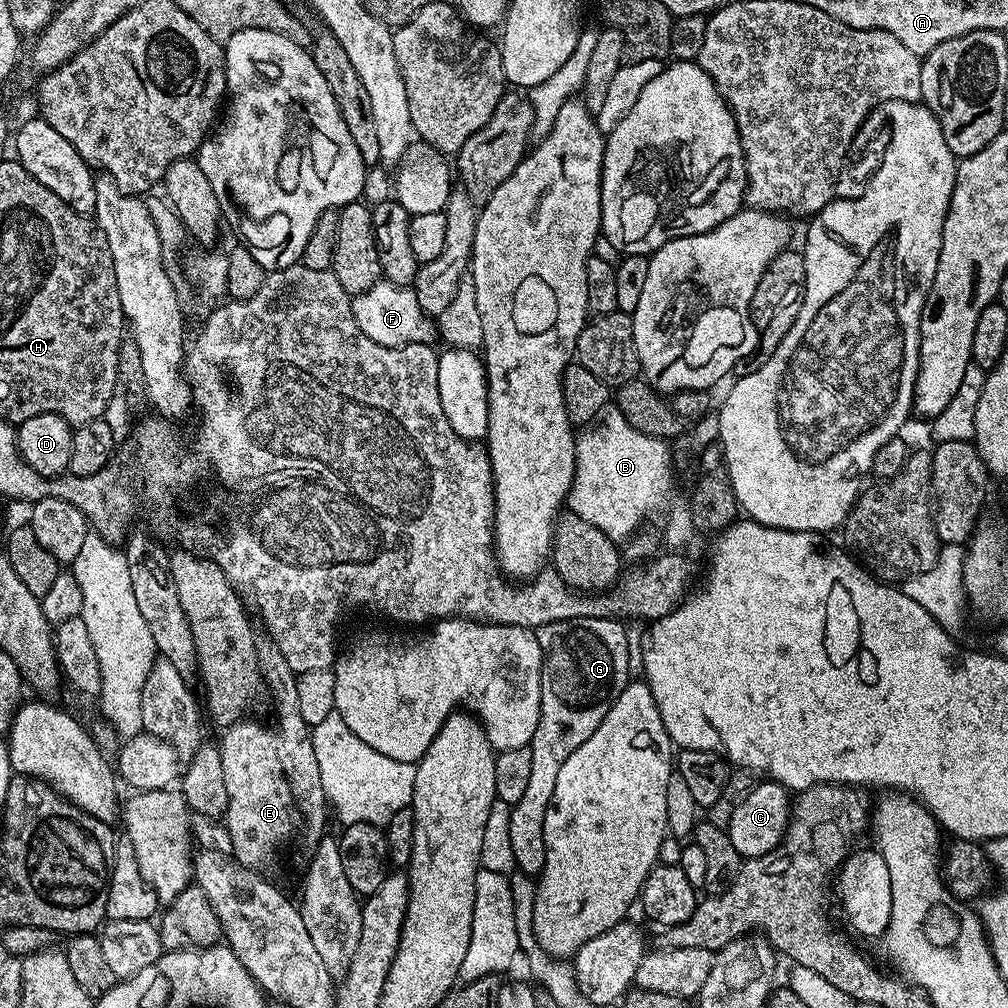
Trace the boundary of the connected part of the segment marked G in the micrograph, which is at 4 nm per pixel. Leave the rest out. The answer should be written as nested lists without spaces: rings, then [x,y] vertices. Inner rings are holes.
[[[575,616],[569,620],[550,622],[546,626],[535,629],[538,646],[544,655],[542,666],[542,702],[540,703],[540,717],[538,730],[534,730],[530,754],[531,773],[530,783],[522,793],[522,799],[511,805],[510,814],[510,847],[514,850],[514,862],[517,869],[528,876],[535,877],[542,870],[546,850],[544,849],[544,819],[546,810],[550,806],[550,798],[554,794],[554,782],[558,782],[558,770],[562,764],[598,726],[602,726],[602,718],[618,702],[618,694],[630,683],[628,667],[634,664],[634,652],[628,649],[628,632],[625,625],[618,620],[608,620],[604,616]]]

